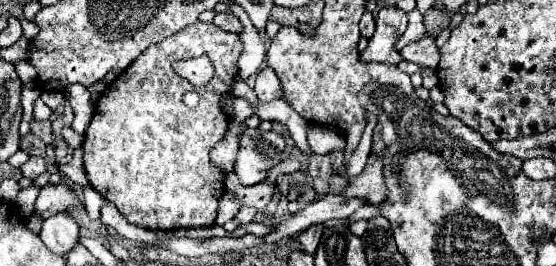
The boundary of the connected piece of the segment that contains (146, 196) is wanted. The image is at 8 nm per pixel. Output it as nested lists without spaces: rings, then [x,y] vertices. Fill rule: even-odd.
[[[195,22],[187,28],[183,28],[183,32],[177,32],[149,48],[145,48],[139,58],[123,72],[119,74],[107,88],[105,92],[101,94],[101,98],[97,100],[95,104],[95,114],[93,114],[93,120],[85,132],[85,170],[87,170],[87,178],[89,178],[89,184],[109,202],[113,202],[117,206],[117,210],[135,226],[141,226],[141,228],[149,228],[149,230],[177,230],[177,228],[183,228],[183,226],[211,226],[215,222],[215,216],[217,216],[217,202],[219,198],[223,196],[225,192],[225,172],[221,168],[217,168],[211,160],[209,160],[209,150],[221,142],[225,138],[225,132],[227,132],[227,126],[229,126],[229,116],[225,114],[223,110],[223,100],[231,94],[233,90],[233,84],[235,84],[235,78],[237,78],[237,60],[241,56],[241,50],[243,50],[243,42],[239,38],[239,34],[231,34],[231,32],[225,32],[221,30],[219,26],[215,26],[213,22]],[[199,56],[207,56],[213,66],[215,66],[215,74],[211,78],[211,82],[207,86],[193,86],[189,80],[181,78],[175,74],[173,70],[173,62],[175,60],[187,60],[187,58],[199,58]]]

